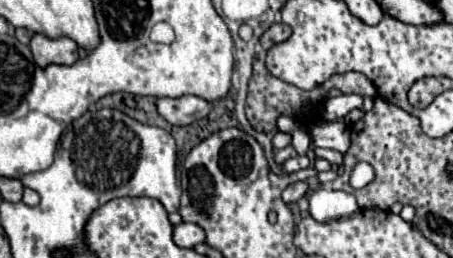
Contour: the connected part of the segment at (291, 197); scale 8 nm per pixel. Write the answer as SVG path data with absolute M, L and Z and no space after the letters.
M296 181L296 183L290 183L290 185L284 189L282 199L284 199L286 203L294 203L294 201L298 201L300 197L304 197L306 191L308 191L308 185L306 185L304 181Z

